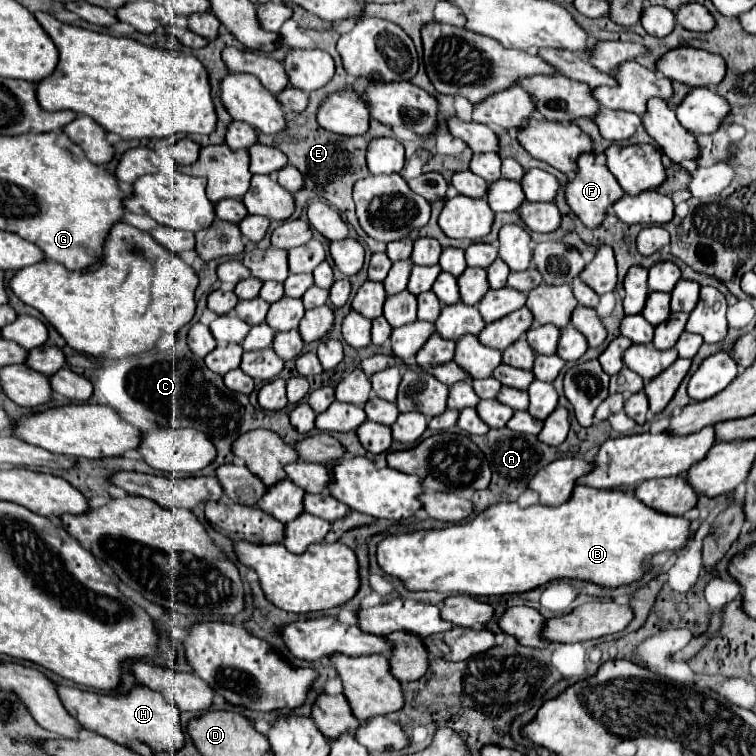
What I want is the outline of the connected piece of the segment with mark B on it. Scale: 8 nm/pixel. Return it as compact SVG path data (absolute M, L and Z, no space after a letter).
M577 485L571 497L559 507L531 505L523 509L517 503L495 503L475 513L475 517L465 523L387 535L377 545L377 565L383 569L383 573L403 583L407 591L441 591L449 595L463 593L471 597L485 597L525 593L563 577L617 587L643 575L643 559L647 555L657 551L677 551L687 545L689 537L691 529L685 517L659 513L617 489L611 491Z

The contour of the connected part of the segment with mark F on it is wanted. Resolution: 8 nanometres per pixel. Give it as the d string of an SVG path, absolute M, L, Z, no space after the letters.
M581 153L577 157L577 173L573 177L567 179L565 183L565 201L567 205L571 207L571 211L591 229L599 227L599 223L603 221L603 215L607 211L609 205L613 205L621 195L621 187L617 183L617 179L611 175L611 171L601 165L601 163L595 163L595 155L593 153Z

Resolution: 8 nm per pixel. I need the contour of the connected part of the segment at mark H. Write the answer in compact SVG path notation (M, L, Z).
M57 685L57 695L63 703L63 707L73 715L85 729L97 731L99 735L125 745L127 739L139 739L145 745L149 745L151 751L167 751L175 753L183 747L185 733L181 731L181 721L179 721L179 709L165 701L161 693L151 691L145 685L135 685L127 693L93 693L93 691L83 691L83 689L73 689L67 685Z

